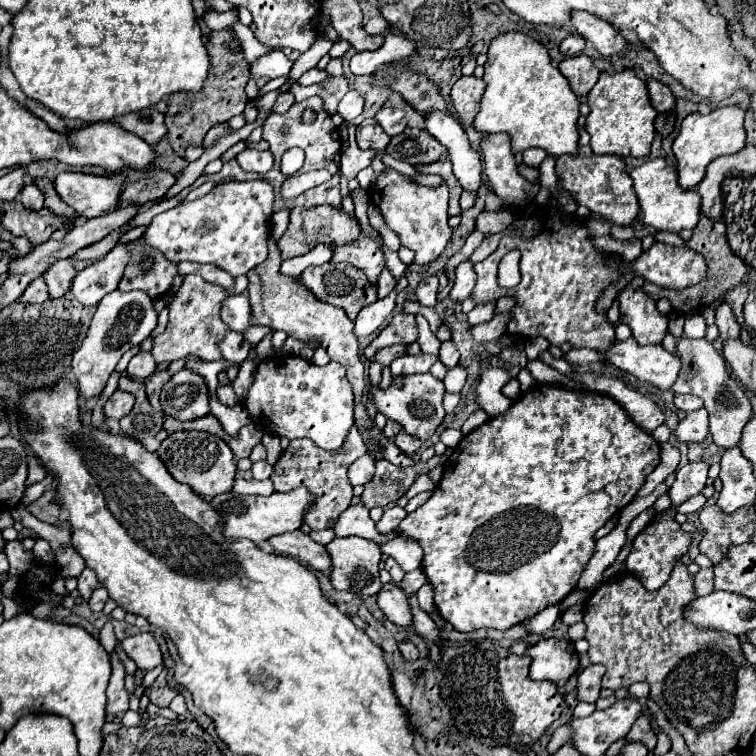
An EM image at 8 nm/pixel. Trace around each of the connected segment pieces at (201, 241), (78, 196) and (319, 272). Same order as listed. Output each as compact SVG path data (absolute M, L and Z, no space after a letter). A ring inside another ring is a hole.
M265 180L217 184L207 196L183 202L157 214L139 238L145 246L161 250L171 262L211 262L231 276L247 274L267 258L267 236L273 214L273 188Z
M63 172L55 178L55 190L79 216L95 218L117 206L123 176L91 176Z
M309 266L301 272L299 280L321 300L339 306L351 320L359 310L377 300L377 286L371 284L365 272L355 266Z

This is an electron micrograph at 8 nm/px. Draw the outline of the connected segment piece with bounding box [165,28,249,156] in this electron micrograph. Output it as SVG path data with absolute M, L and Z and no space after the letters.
M233 28L211 30L207 36L202 37L202 40L211 56L211 70L205 86L197 94L175 92L167 98L169 104L165 114L165 126L169 128L167 140L179 156L185 156L187 146L201 146L203 136L213 124L227 122L229 118L241 114L247 102L245 84L249 80L249 62L245 60L241 50L231 50L229 46L231 40L235 40Z

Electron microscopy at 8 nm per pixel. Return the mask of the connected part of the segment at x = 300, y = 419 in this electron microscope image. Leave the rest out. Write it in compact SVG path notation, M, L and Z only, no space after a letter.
M285 354L273 356L257 366L253 386L249 388L249 394L243 404L263 430L273 432L277 436L287 436L289 440L309 438L323 450L339 450L351 426L355 424L351 384L345 378L345 368L335 362L329 362L327 366L315 366L311 360L305 360L301 356L285 356Z

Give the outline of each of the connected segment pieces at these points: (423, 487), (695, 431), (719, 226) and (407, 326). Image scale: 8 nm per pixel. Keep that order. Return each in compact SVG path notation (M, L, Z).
M421 474L421 478L417 478L415 480L415 484L407 490L407 498L413 498L413 496L417 496L419 492L429 492L429 490L433 490L435 488L435 484L429 480L429 474Z
M705 408L689 412L677 426L677 438L681 442L701 442L709 432L709 414Z
M701 216L701 220L699 220L697 228L693 230L693 236L691 236L691 240L689 240L687 244L689 244L689 248L693 248L695 252L703 254L705 260L707 260L707 268L709 268L709 270L707 270L707 278L705 278L701 284L691 286L691 288L687 288L687 290L665 290L665 288L661 290L659 286L653 286L651 282L645 282L645 284L643 284L643 292L645 292L647 296L651 296L653 300L669 298L671 308L673 308L675 312L679 312L681 316L695 314L695 312L703 310L705 306L713 304L715 300L723 300L725 294L727 294L731 288L735 288L735 286L739 286L739 284L743 284L743 282L747 280L747 266L745 266L745 262L743 262L741 258L737 258L737 256L731 252L731 248L729 248L729 244L727 244L727 234L725 234L725 222L723 222L723 220L715 222L715 220L707 220L707 216Z
M397 314L387 328L365 348L365 358L371 360L377 350L393 346L393 344L411 344L417 340L417 326L415 326L415 316L413 314Z

